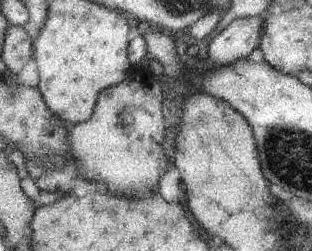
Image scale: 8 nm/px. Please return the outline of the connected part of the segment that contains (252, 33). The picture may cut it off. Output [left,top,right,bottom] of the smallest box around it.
[207,17,262,65]

